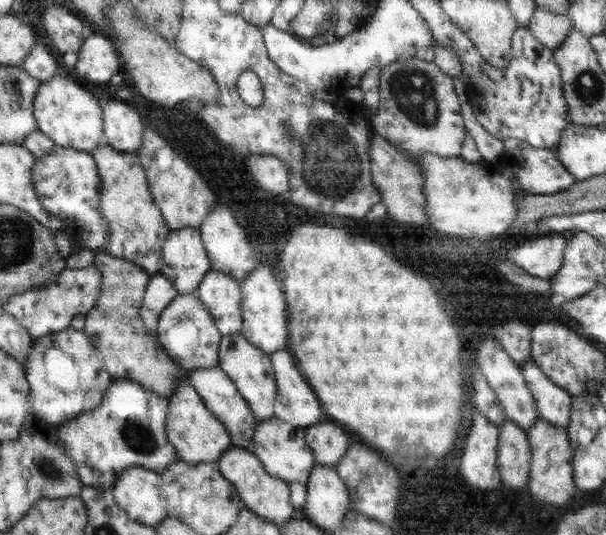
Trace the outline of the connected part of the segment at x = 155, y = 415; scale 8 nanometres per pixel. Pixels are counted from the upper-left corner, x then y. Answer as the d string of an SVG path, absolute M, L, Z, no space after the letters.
M114 379L97 408L84 412L67 424L61 424L53 429L59 445L65 448L67 455L75 464L82 485L111 490L119 476L130 467L139 465L161 475L178 459L176 449L169 443L165 433L167 412L167 398L145 390L142 385L133 381Z

